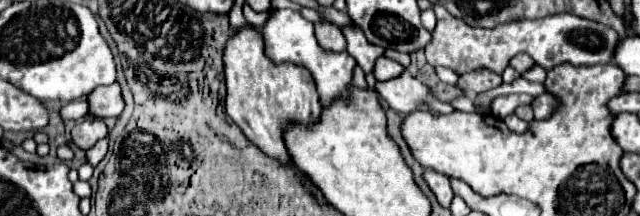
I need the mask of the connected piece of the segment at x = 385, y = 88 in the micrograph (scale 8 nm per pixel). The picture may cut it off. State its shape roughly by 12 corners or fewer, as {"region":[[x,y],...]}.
{"region":[[408,71],[378,81],[376,91],[404,115],[420,103],[454,111]]}

